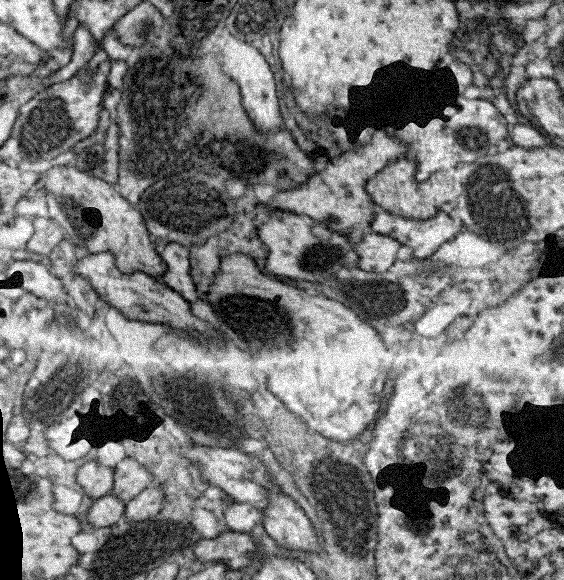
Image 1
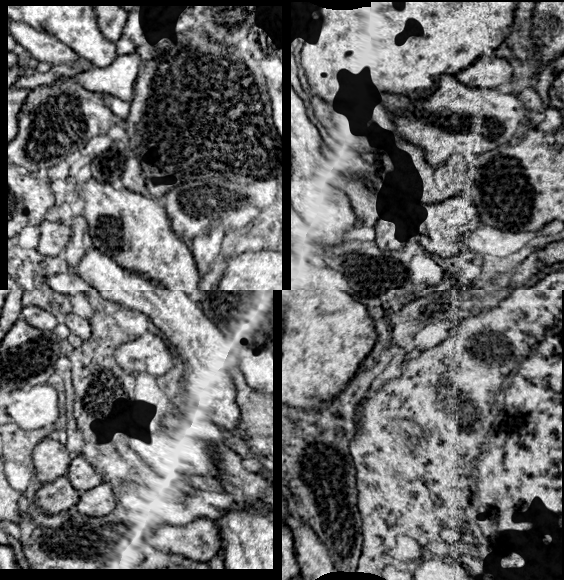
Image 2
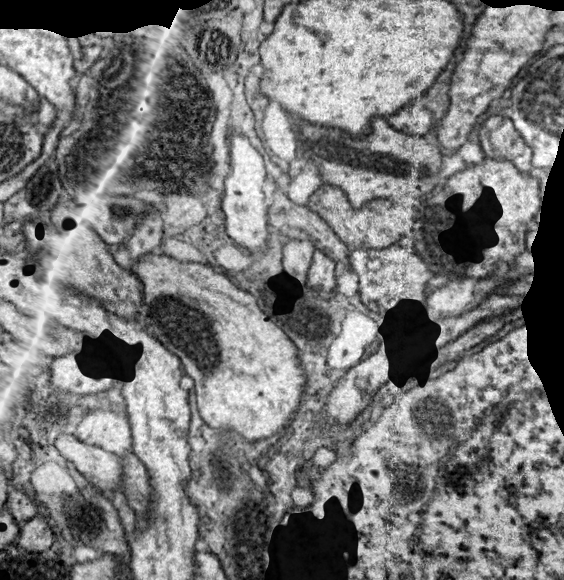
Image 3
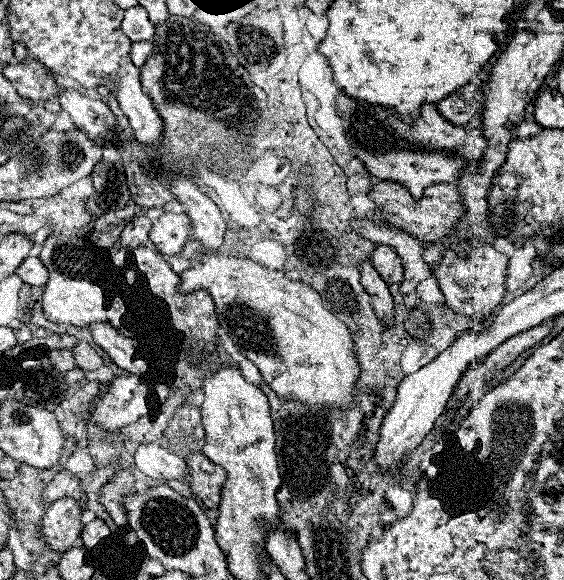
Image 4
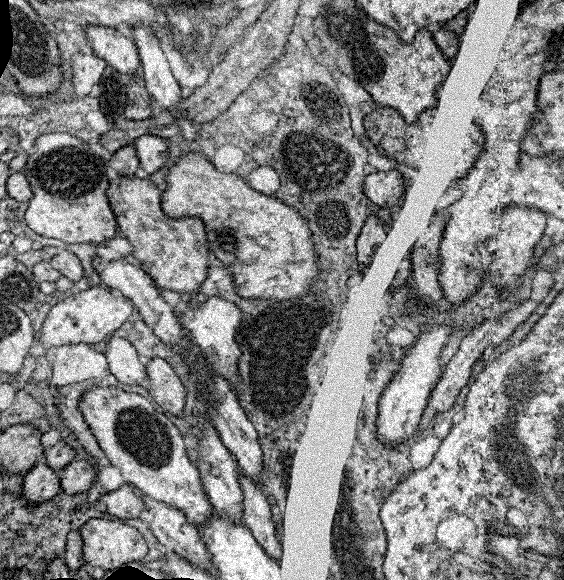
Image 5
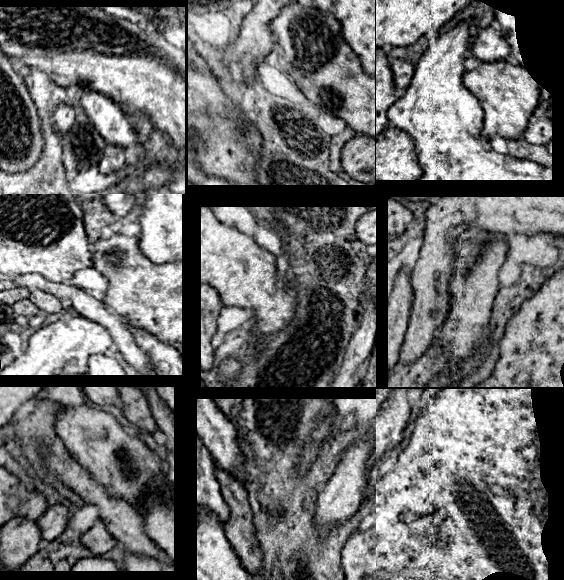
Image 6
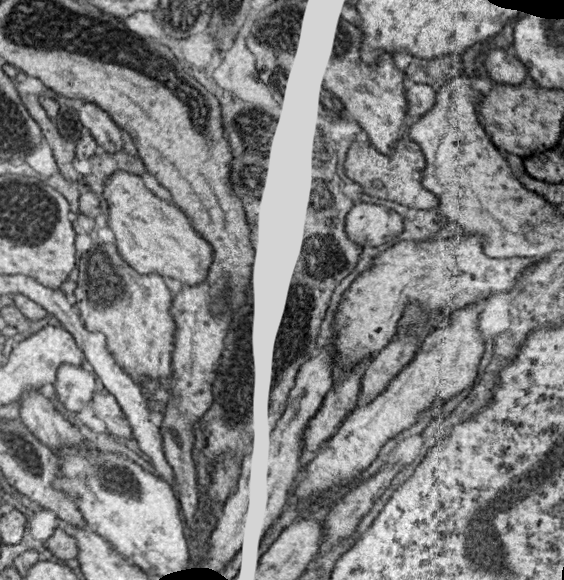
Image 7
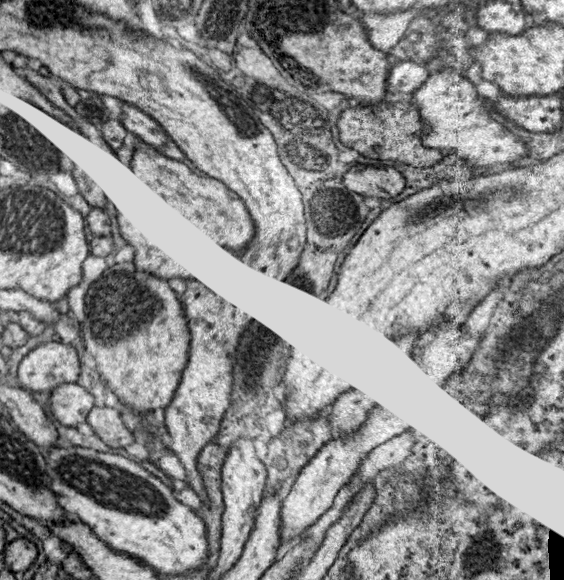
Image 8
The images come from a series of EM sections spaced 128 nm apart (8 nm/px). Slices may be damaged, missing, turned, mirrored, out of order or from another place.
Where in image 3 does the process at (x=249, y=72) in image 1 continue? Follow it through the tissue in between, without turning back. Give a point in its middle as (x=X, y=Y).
(x=246, y=209)

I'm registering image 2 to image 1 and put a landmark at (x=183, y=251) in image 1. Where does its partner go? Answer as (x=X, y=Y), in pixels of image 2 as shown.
(x=216, y=252)

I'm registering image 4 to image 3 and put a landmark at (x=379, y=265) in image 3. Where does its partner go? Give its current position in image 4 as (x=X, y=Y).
(x=446, y=256)

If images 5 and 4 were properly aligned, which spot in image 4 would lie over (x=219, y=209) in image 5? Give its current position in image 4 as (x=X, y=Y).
(x=230, y=289)

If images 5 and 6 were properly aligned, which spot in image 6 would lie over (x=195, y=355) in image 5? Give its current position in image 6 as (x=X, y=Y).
(x=206, y=407)

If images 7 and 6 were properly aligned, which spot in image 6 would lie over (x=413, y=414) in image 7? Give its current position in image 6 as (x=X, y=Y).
(x=407, y=397)

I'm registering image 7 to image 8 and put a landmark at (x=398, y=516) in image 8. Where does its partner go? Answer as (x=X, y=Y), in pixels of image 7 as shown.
(x=399, y=522)

